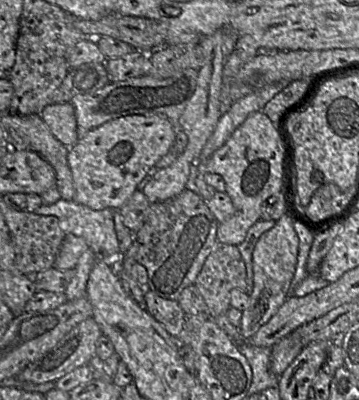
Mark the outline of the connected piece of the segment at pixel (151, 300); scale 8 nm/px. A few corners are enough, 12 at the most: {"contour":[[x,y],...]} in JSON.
{"contour":[[151,291],[147,312],[173,337],[183,330],[186,313],[177,301]]}

